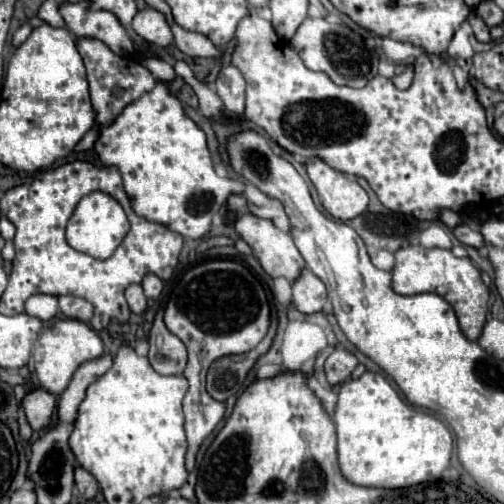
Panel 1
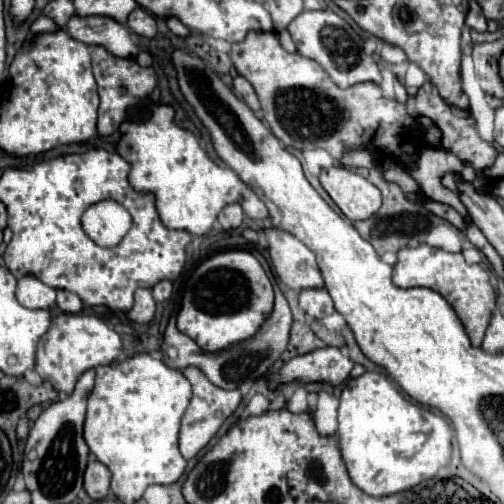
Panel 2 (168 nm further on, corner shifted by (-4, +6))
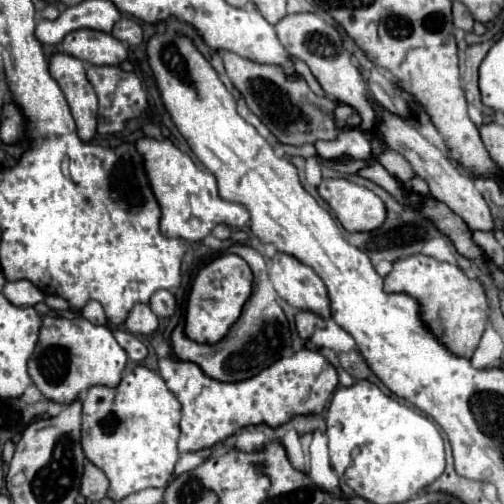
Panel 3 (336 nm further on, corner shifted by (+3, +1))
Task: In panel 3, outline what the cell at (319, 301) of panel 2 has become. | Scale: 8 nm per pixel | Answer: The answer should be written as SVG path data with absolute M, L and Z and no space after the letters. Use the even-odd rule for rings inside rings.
M296 311L296 329L304 341L308 341L312 337L312 333L322 327L326 327L326 319L322 319L310 311Z

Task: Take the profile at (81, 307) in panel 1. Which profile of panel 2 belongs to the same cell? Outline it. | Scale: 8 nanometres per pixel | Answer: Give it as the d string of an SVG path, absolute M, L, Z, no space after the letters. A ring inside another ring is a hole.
M57 290L57 306L59 306L63 312L73 312L73 314L85 310L83 300L81 300L77 294L69 292L69 290Z

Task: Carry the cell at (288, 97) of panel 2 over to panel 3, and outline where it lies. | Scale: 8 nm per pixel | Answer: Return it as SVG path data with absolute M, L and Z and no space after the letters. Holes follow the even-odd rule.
M224 53L226 75L232 85L244 97L248 109L260 117L264 125L276 135L280 143L288 145L306 145L316 143L316 139L334 139L340 131L334 127L334 107L336 101L330 97L318 97L310 91L302 77L290 81L280 67L254 63L236 53Z

